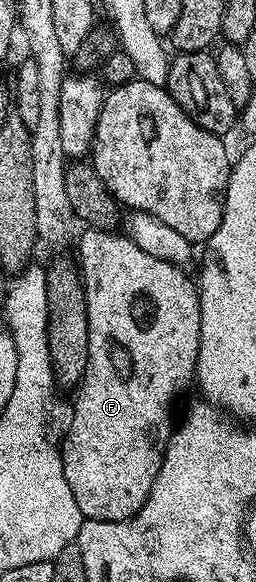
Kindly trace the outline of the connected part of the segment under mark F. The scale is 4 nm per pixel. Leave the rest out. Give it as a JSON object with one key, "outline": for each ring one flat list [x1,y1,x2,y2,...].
{"outline":[[92,227,84,230,86,233,77,241,77,261,81,282,85,290,85,310,89,324,89,358,85,373,81,376,81,383,76,390,77,402,73,405,73,418,69,421,69,430,65,433,65,441,60,442,61,462,63,475,67,475,67,487,71,487,71,495,75,495,75,503,79,503,82,518,94,521,126,521,134,517,149,498,151,487,159,475,161,460,165,454,165,446,171,436,169,416,173,413,173,400,180,389,185,389,194,380,197,371,197,356,201,342,201,299,196,284,189,282,189,277,184,268,175,266,171,262,157,259,147,255,143,247,135,247,131,238,117,231,106,231]]}

